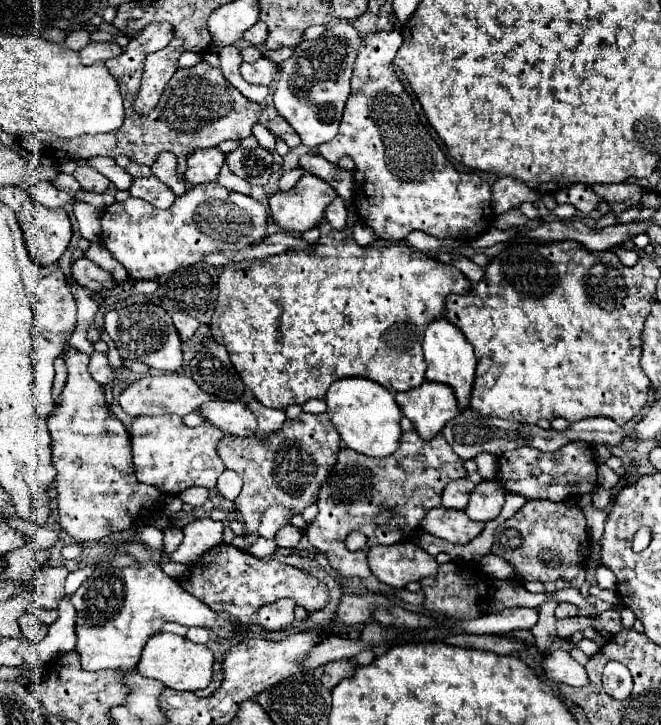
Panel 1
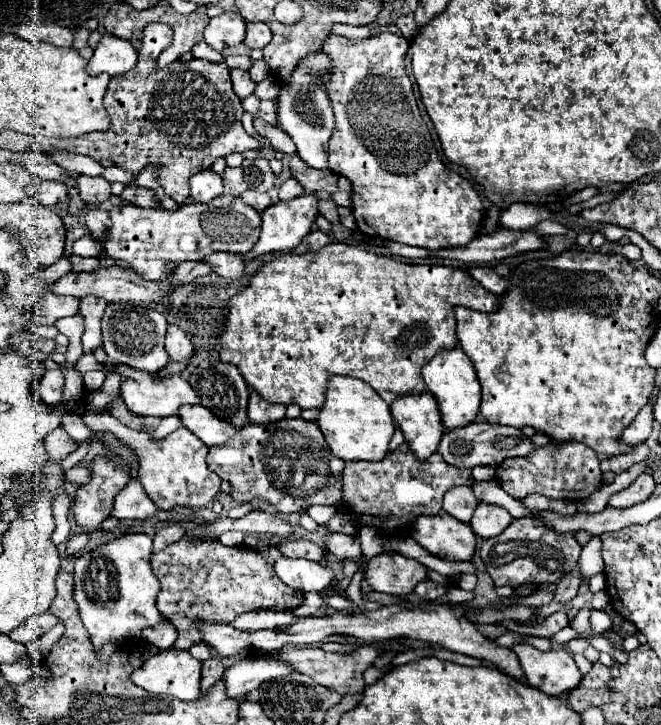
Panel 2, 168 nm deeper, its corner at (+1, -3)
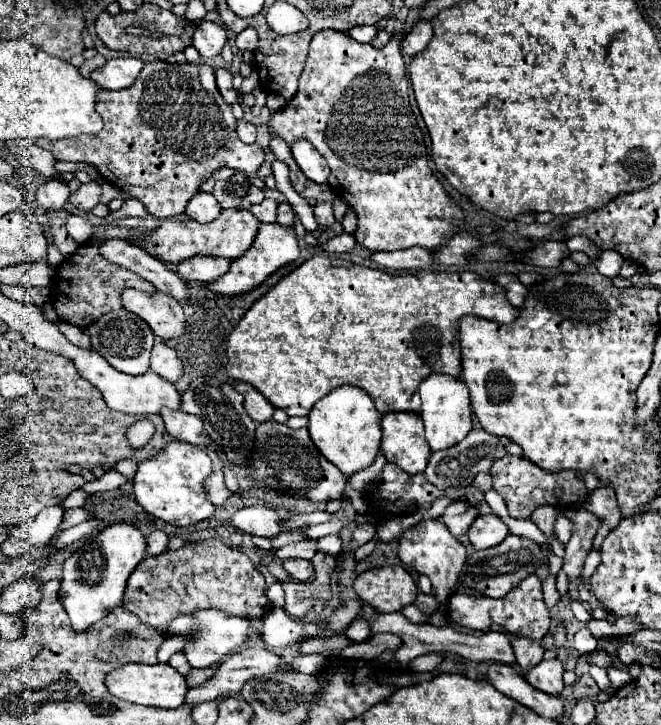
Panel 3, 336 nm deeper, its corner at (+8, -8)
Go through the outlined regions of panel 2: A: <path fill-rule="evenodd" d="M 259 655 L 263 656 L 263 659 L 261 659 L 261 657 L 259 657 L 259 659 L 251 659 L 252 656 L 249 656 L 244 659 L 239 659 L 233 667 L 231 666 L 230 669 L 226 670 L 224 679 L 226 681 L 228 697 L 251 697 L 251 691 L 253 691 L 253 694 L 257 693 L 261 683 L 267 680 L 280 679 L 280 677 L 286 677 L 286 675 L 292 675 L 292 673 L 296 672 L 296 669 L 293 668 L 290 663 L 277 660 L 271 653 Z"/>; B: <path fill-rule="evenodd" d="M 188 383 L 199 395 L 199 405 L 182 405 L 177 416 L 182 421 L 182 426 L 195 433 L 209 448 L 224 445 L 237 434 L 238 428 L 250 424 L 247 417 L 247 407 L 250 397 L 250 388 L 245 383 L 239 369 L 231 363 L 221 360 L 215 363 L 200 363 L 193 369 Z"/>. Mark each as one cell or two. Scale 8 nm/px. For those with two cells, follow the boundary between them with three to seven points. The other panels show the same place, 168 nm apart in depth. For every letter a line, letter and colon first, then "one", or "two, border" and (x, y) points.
A: one
B: two, border (199, 404), (208, 408), (216, 416), (230, 421), (237, 428)

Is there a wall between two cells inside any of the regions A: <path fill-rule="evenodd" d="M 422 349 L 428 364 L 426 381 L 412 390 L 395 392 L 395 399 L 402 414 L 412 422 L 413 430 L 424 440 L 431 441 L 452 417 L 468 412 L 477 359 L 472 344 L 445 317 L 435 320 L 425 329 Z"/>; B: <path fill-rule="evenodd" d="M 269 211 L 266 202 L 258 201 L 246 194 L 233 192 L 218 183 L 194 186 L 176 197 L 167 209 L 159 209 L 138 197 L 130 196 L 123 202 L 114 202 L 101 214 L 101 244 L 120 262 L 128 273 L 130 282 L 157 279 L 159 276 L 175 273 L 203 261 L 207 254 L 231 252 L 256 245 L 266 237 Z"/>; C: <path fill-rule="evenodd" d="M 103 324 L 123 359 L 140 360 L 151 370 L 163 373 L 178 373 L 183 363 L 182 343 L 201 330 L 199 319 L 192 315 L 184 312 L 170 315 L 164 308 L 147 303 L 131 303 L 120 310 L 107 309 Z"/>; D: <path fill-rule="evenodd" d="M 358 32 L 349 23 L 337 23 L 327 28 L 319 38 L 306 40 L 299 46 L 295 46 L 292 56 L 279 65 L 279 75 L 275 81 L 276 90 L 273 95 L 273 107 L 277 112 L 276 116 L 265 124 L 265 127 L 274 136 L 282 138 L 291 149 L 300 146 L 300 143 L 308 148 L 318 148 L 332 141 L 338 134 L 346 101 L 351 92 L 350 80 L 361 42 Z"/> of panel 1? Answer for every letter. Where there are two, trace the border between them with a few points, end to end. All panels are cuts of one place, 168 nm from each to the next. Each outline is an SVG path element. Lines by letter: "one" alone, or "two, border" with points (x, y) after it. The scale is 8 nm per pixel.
A: two, border (426, 381), (438, 381), (446, 384), (455, 396), (457, 408), (460, 412)
B: one
C: two, border (171, 315), (171, 322), (175, 332), (182, 342)
D: two, border (276, 114), (291, 127), (301, 142)

